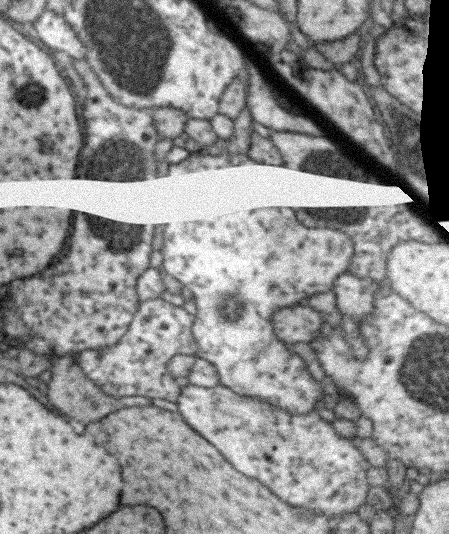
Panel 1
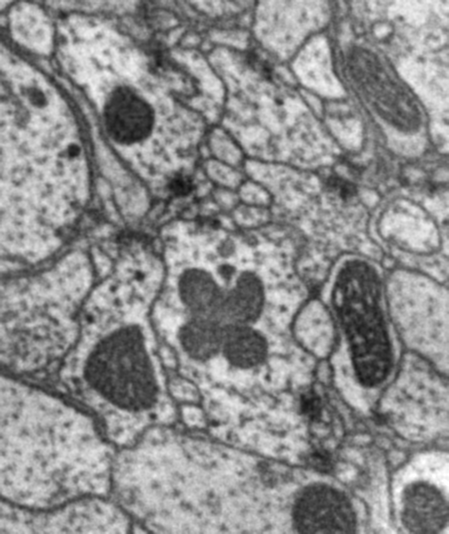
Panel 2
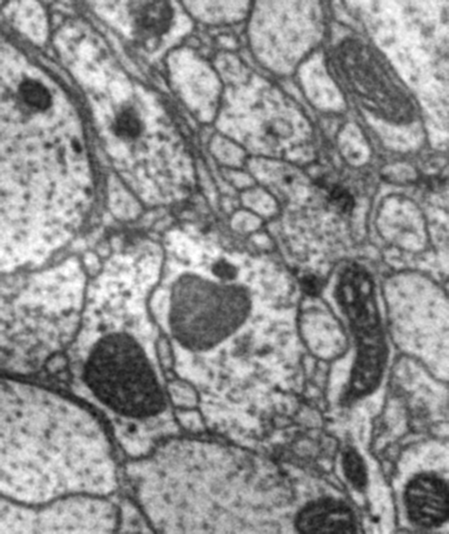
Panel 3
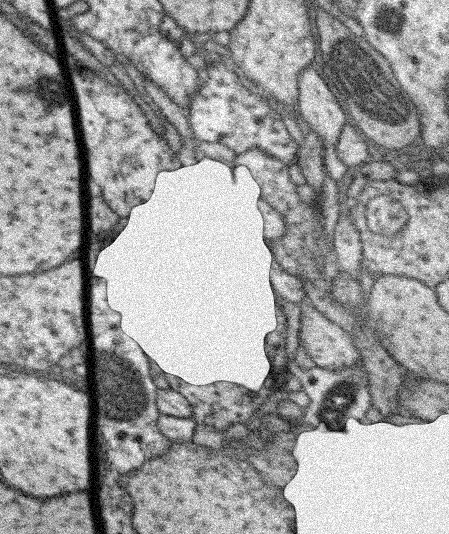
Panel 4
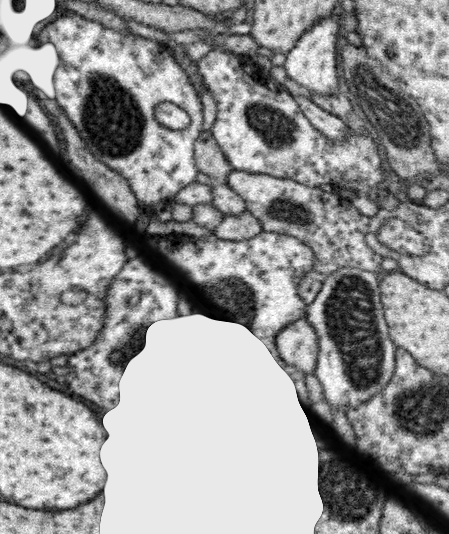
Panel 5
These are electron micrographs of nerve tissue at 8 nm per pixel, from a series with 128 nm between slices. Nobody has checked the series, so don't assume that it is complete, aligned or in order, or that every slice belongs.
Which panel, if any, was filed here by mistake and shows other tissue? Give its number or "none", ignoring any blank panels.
none

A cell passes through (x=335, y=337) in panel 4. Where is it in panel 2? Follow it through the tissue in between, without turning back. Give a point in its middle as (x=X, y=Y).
(x=313, y=328)

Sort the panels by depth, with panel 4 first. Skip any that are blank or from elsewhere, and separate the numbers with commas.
4, 3, 2, 5, 1

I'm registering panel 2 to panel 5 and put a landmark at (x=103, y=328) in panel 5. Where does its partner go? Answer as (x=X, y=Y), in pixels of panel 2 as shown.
(x=91, y=342)

